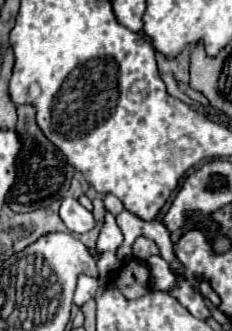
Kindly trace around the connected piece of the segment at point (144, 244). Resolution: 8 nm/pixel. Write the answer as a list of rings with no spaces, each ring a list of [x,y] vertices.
[[[144,236],[138,237],[132,246],[133,256],[141,261],[148,260],[152,255],[160,255],[156,243]]]

